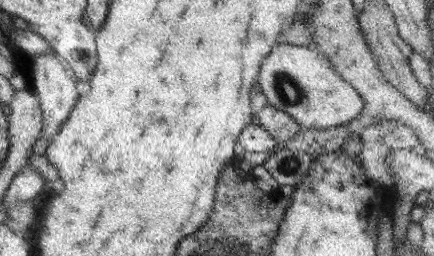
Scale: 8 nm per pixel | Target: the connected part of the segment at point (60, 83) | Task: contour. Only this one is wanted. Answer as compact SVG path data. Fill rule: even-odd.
M52 52L31 56L29 69L31 72L29 87L38 98L42 114L41 132L50 138L57 132L59 125L69 117L79 95L74 88L74 80L66 74L64 67Z

